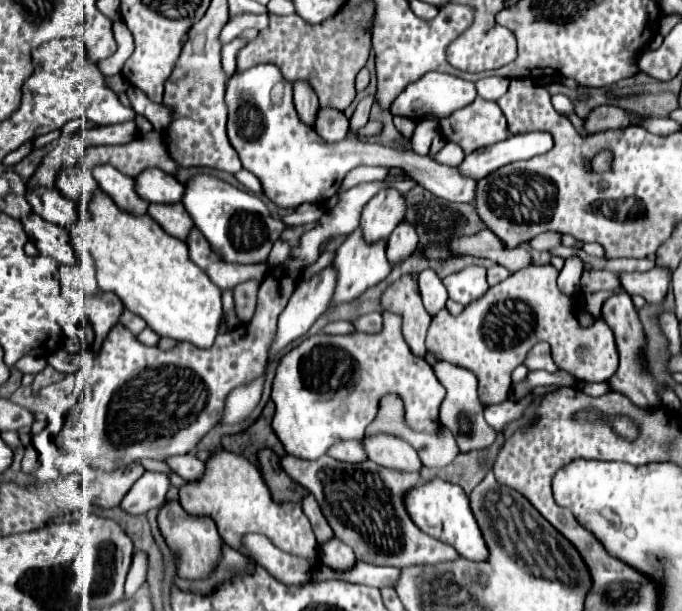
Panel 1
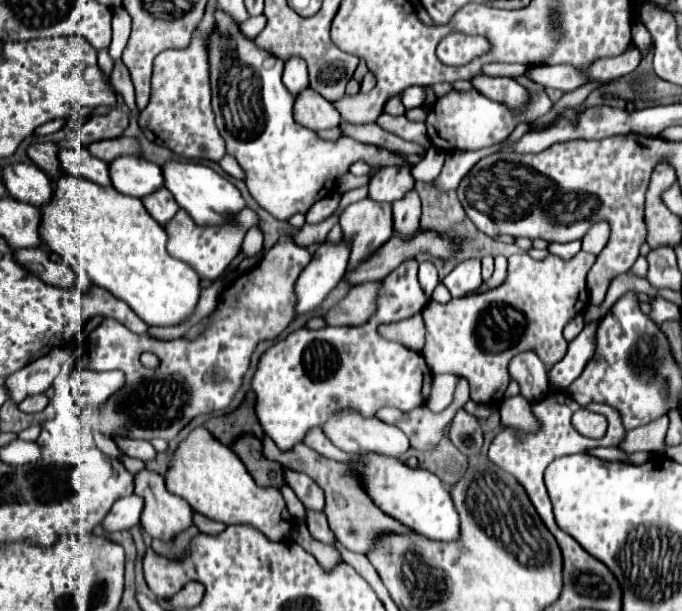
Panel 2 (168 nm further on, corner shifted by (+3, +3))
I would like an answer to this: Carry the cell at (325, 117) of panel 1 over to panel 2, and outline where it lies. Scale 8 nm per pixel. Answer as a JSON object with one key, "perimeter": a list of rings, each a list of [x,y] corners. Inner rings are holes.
{"perimeter":[[[311,88],[303,90],[303,98],[295,100],[293,112],[295,120],[313,132],[329,130],[341,124],[341,114],[337,112],[337,108],[321,94],[315,94]]]}

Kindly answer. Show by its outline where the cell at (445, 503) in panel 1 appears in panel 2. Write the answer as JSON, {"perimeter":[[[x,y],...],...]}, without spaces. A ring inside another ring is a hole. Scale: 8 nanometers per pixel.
{"perimeter":[[[367,456],[359,458],[361,462],[367,462],[367,488],[371,490],[371,496],[375,498],[377,506],[391,514],[395,520],[403,522],[405,526],[413,528],[415,532],[439,540],[439,542],[455,542],[461,536],[459,526],[459,514],[451,500],[451,490],[445,486],[433,472],[423,468],[409,468],[397,458],[387,456]]]}

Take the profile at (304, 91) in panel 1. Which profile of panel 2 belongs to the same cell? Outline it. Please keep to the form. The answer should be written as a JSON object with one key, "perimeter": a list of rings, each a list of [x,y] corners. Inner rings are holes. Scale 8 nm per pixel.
{"perimeter":[[[289,58],[285,62],[285,72],[283,72],[283,84],[287,90],[297,98],[305,88],[309,88],[309,72],[307,64],[301,58]]]}

